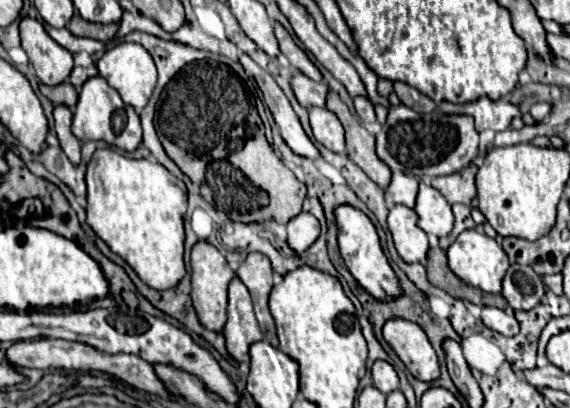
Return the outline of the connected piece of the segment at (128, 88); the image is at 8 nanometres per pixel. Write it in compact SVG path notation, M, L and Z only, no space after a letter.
M120 43L120 45L108 49L104 53L104 57L96 63L96 67L98 67L100 75L108 81L108 85L120 93L120 97L126 105L134 107L136 113L140 113L146 107L146 103L156 87L156 65L154 65L150 53L142 45Z

